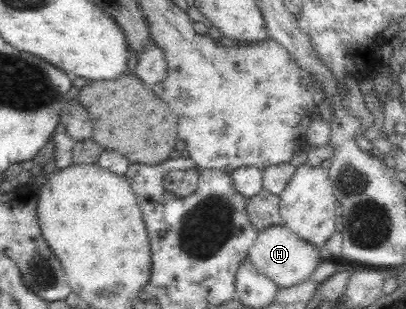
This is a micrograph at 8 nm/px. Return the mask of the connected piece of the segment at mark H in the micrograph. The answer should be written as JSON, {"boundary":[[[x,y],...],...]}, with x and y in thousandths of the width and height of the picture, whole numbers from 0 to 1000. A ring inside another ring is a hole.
{"boundary":[[[670,728],[635,751],[628,786],[611,812],[613,845],[687,935],[746,916],[766,896],[783,858],[800,838],[786,828],[786,796],[741,773],[702,728]]]}

